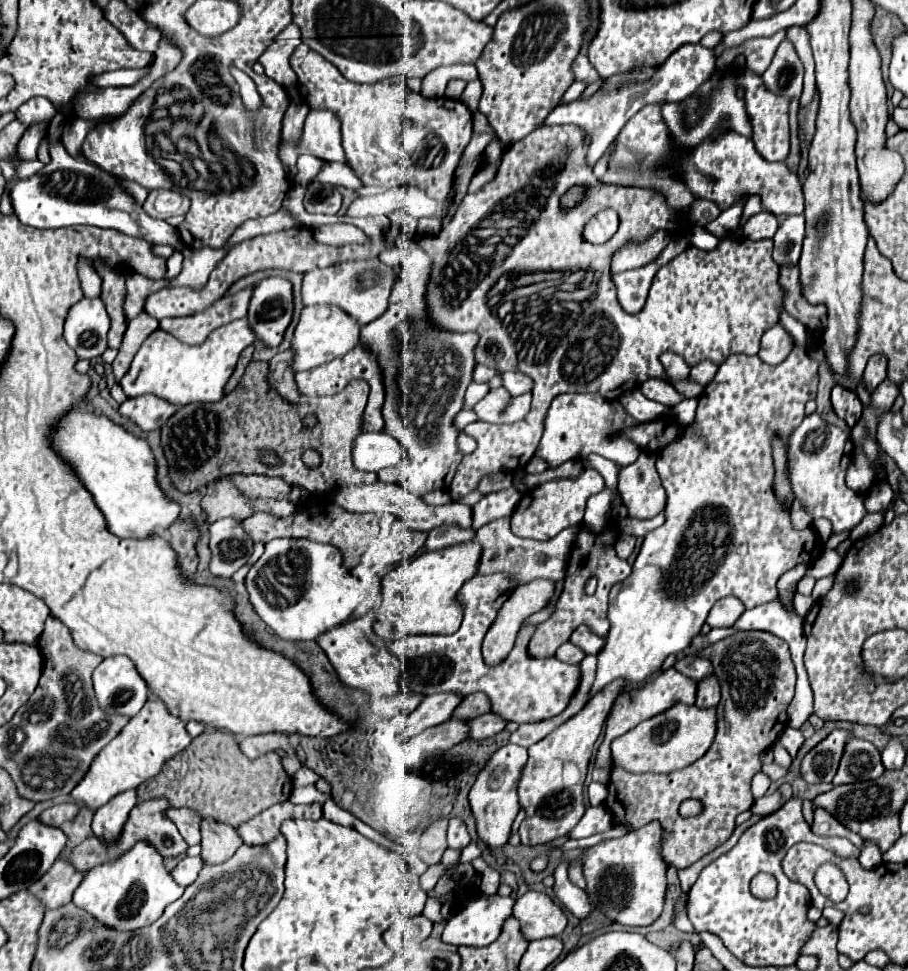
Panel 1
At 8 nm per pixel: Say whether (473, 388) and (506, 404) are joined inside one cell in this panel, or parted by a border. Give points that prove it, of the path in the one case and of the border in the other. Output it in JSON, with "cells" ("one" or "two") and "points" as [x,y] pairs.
{"cells":"two","points":[[473,410],[473,408],[489,393],[489,390]]}

